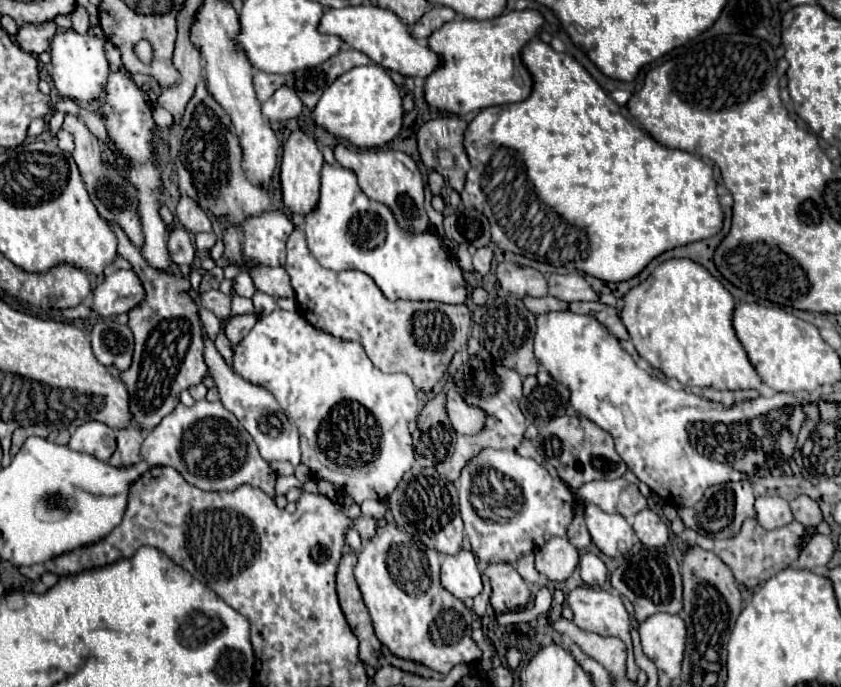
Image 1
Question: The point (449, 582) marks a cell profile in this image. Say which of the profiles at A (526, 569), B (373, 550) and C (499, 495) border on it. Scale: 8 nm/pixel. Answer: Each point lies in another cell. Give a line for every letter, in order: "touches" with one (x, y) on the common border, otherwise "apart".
A: apart
B: touches (445, 587)
C: touches (474, 555)

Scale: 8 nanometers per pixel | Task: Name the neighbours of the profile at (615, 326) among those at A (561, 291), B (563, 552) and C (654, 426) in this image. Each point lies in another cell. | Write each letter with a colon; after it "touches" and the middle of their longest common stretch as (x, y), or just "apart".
A: touches (584, 300)
B: apart
C: touches (599, 321)

